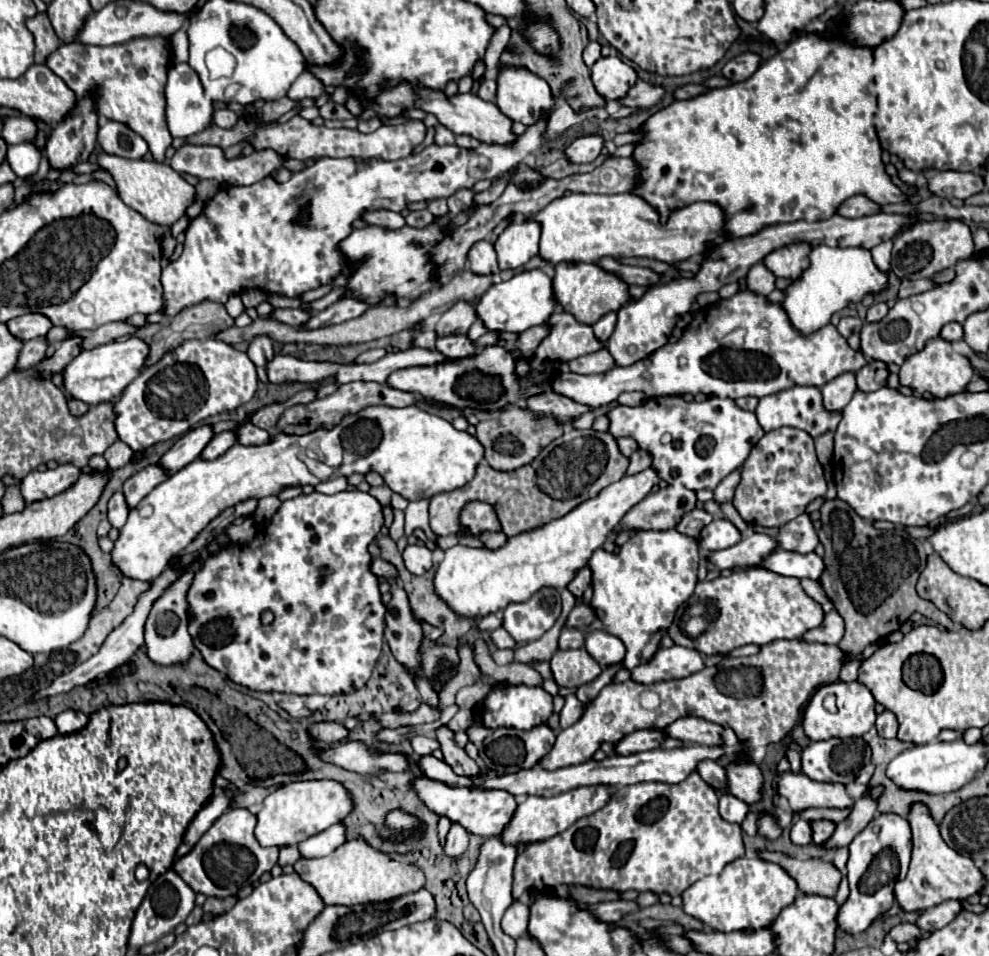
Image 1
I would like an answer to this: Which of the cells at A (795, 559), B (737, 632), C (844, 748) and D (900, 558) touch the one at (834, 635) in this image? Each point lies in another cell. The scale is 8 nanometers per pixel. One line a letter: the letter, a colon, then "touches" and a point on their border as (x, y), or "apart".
A: apart
B: touches (814, 627)
C: apart
D: touches (844, 625)

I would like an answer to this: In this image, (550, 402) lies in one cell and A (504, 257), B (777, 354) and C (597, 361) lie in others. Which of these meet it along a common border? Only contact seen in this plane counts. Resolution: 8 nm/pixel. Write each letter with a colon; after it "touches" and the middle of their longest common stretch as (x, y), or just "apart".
A: apart
B: touches (570, 398)
C: apart

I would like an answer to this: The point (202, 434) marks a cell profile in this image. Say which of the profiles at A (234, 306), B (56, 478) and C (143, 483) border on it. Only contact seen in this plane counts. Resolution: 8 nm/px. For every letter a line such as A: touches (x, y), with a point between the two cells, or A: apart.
A: apart
B: apart
C: touches (161, 469)

